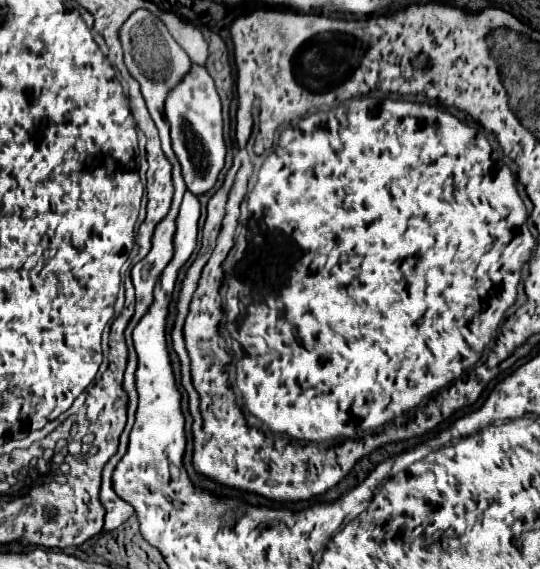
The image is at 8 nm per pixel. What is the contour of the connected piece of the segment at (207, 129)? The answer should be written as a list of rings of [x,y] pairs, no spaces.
[[[192,64],[188,74],[172,88],[166,96],[164,112],[170,124],[172,150],[182,166],[182,176],[188,190],[196,196],[208,192],[218,178],[218,172],[224,166],[226,146],[222,140],[222,106],[220,96],[214,88],[214,80],[204,66]]]

